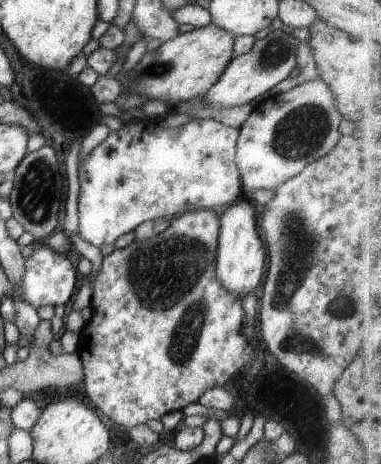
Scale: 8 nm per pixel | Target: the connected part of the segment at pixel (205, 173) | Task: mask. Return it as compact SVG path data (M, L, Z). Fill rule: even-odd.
M158 119L123 123L122 128L110 131L78 165L77 236L81 240L100 249L114 244L119 236L133 231L144 221L158 217L171 220L195 208L225 210L243 196L244 189L234 162L237 129L209 119L191 120L173 129L161 129L157 124Z

